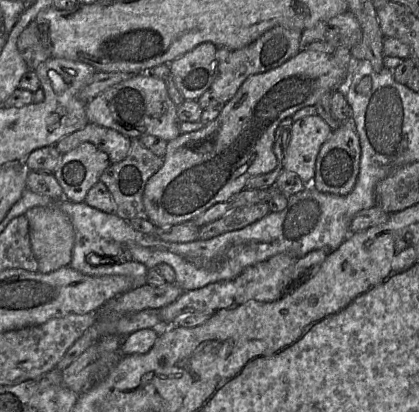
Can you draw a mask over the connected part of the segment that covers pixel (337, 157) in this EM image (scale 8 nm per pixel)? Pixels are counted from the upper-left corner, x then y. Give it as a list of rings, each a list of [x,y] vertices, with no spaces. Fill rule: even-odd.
[[[353,119],[342,122],[333,130],[322,144],[317,155],[315,175],[311,185],[320,192],[335,195],[347,195],[355,186],[361,157],[361,146]]]

